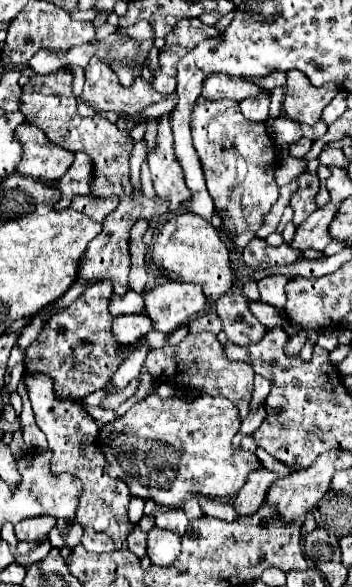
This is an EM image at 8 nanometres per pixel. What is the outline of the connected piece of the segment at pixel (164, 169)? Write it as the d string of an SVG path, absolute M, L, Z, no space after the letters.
M167 113L161 115L157 145L149 151L147 163L151 167L155 193L163 195L163 199L171 199L171 213L181 211L179 203L187 199L187 185L183 183L183 173L179 171L179 163L173 155L173 133Z

